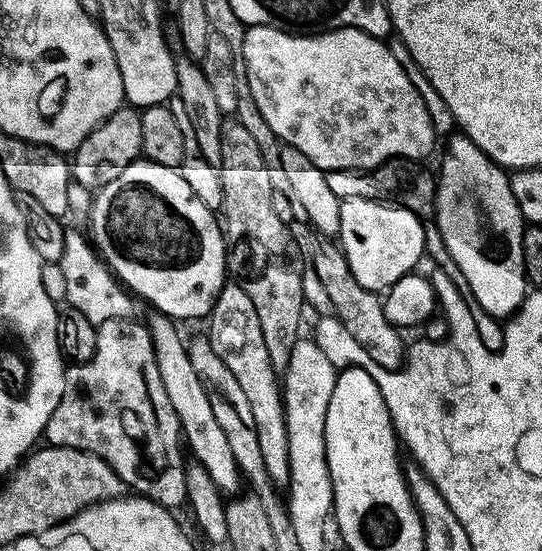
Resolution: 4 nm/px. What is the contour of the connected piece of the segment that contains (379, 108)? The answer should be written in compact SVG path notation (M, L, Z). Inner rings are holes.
M252 26L246 32L246 45L247 71L250 74L252 97L260 110L260 114L268 122L268 127L271 128L280 143L295 146L300 152L304 152L304 156L308 156L308 160L312 160L312 164L316 164L321 170L374 172L385 167L391 160L418 160L414 158L426 158L433 152L436 133L432 116L429 115L422 95L414 87L407 68L402 67L401 60L386 47L387 43L383 39L373 38L371 34L352 28L304 34L289 30L277 30L271 26Z

